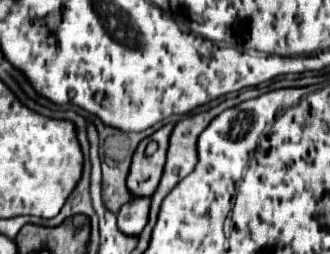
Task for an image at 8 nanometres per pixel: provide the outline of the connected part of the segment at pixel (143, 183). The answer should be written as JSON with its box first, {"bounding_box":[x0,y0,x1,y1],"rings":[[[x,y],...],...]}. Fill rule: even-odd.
{"bounding_box":[127,123,175,195],"rings":[[[167,123],[161,129],[157,129],[151,137],[139,143],[133,155],[131,173],[127,177],[127,187],[133,195],[151,195],[159,185],[159,179],[163,175],[163,163],[167,161],[167,137],[171,135],[173,127],[175,127],[173,123]],[[149,141],[159,143],[159,149],[153,155],[145,153]]]}

